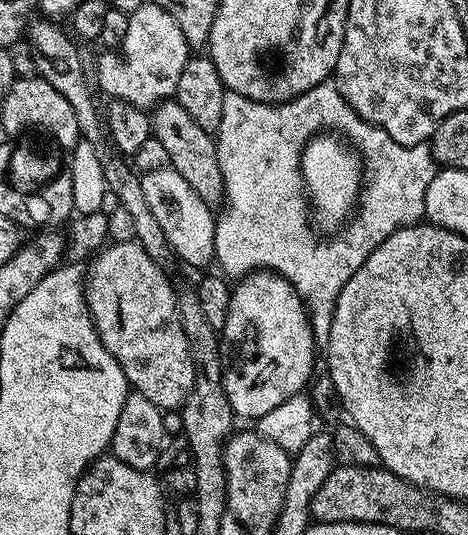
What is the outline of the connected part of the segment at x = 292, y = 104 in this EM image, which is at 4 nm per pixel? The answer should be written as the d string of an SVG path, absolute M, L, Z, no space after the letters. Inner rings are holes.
M329 80L321 82L310 93L280 104L247 100L247 96L239 96L239 92L226 93L225 111L219 120L215 141L223 191L223 205L215 218L217 227L213 252L216 265L221 265L220 269L233 280L240 280L258 270L272 270L274 274L287 279L305 303L313 337L318 343L328 343L333 309L347 280L351 280L351 276L363 268L371 252L375 252L375 248L379 248L387 236L405 226L418 225L424 219L427 188L439 169L433 160L432 149L424 142L404 146L391 140L383 128L363 120L363 116L359 116L359 112L355 112L351 104L343 100L336 85ZM322 132L336 132L347 140L348 145L357 151L363 167L363 185L355 213L343 228L334 233L338 234L326 242L320 242L311 231L305 230L309 214L311 218L311 206L307 201L305 183L301 180L301 152L310 138L316 138Z

